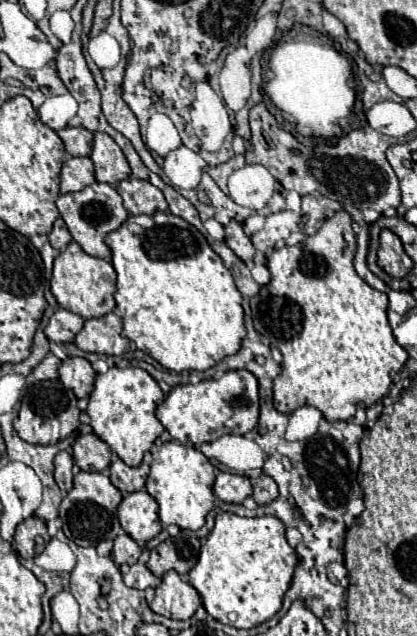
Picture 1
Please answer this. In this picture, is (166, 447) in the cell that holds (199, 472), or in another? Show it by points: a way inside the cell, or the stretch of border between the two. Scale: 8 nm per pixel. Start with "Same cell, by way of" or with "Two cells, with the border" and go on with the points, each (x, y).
Same cell, by way of (186, 463)

